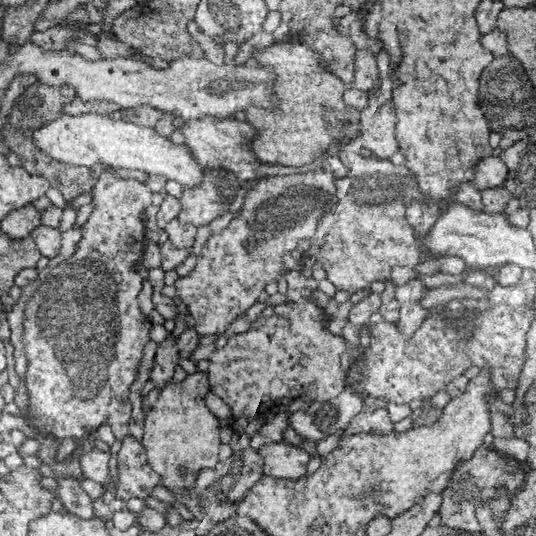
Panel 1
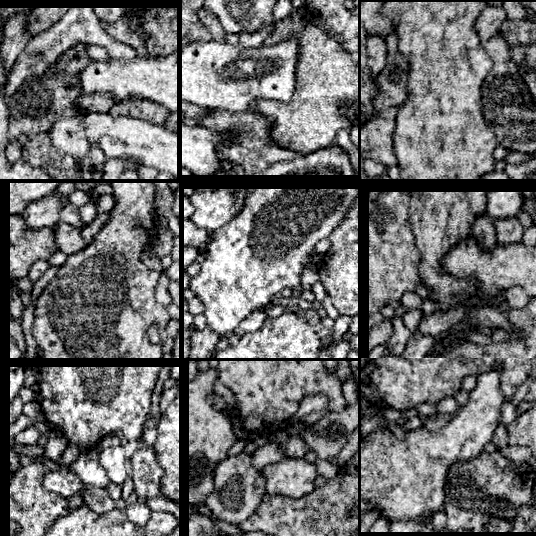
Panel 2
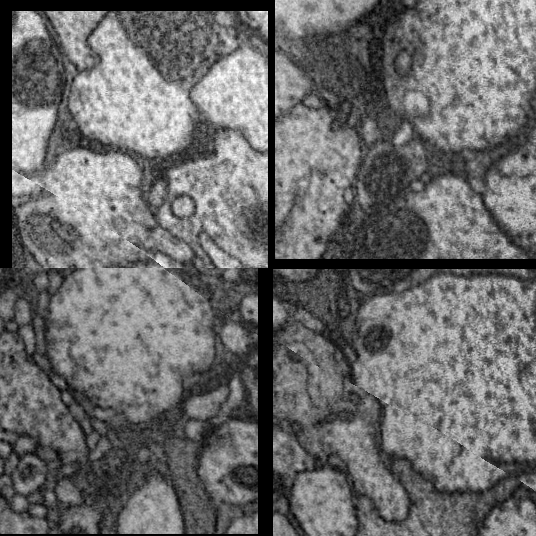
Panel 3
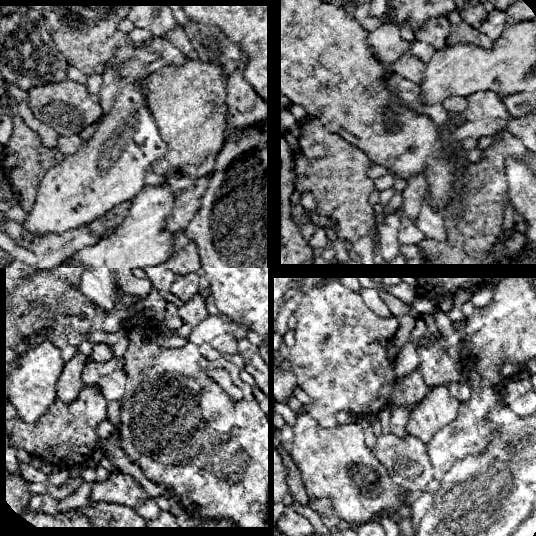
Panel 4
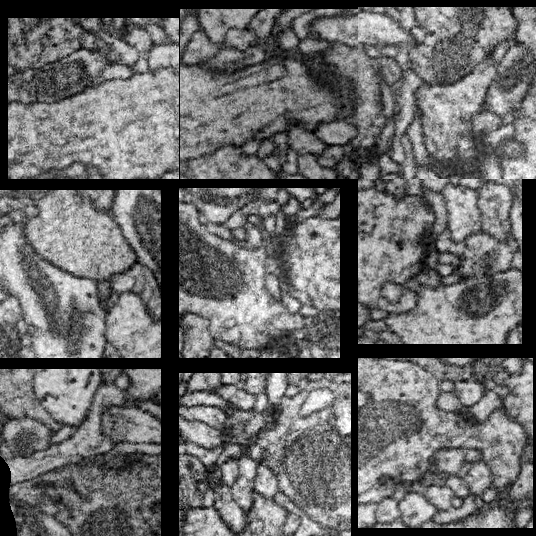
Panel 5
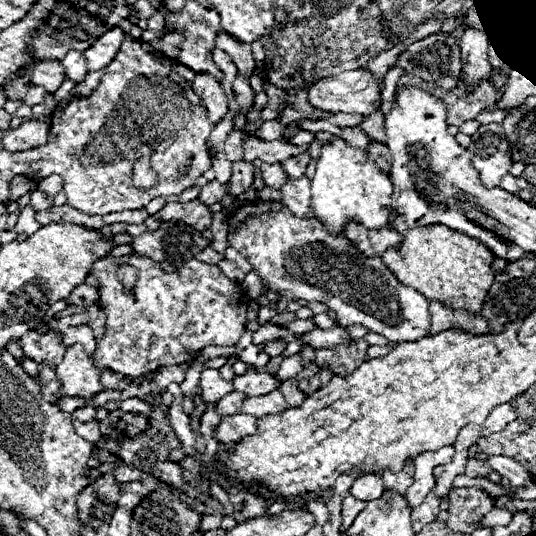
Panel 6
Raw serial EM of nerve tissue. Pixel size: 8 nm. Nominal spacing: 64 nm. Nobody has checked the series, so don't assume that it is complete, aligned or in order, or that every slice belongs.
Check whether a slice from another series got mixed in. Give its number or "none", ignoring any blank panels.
3

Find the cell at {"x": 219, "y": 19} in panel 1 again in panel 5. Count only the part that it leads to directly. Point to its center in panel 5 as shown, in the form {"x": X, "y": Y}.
{"x": 1, "y": 327}

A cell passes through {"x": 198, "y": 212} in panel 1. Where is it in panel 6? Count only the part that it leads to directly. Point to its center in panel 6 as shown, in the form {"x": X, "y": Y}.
{"x": 296, "y": 193}

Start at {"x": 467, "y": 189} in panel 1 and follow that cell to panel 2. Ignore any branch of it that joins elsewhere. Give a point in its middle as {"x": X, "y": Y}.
{"x": 482, "y": 228}

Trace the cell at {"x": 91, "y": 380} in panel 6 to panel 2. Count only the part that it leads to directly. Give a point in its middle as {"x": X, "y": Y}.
{"x": 294, "y": 477}

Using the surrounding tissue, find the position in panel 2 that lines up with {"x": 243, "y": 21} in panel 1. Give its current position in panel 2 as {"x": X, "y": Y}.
{"x": 251, "y": 5}

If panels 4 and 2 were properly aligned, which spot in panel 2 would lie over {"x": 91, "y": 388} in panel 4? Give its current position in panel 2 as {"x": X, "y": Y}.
{"x": 57, "y": 231}

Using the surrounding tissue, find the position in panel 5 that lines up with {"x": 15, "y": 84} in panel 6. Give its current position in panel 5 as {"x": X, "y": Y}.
{"x": 454, "y": 509}

